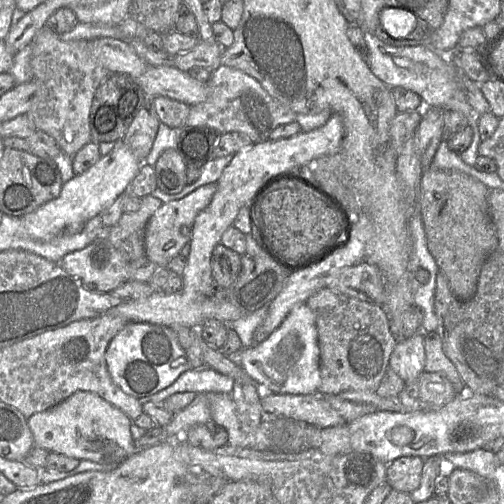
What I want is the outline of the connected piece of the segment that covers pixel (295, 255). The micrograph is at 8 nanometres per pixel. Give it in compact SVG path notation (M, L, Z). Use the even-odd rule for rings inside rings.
M291 180L273 185L251 212L252 234L261 246L264 237L271 248L287 261L304 264L332 247L346 228L344 216L316 189Z

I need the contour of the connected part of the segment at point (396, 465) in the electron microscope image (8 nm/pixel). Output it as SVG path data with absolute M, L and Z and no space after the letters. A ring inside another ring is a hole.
M400 457L387 465L386 481L391 489L407 494L417 489L424 461L419 457Z

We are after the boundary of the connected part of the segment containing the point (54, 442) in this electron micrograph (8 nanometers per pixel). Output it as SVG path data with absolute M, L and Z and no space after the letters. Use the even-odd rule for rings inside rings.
M77 391L59 404L33 414L28 418L28 425L35 446L44 448L49 452L63 454L79 460L90 460L99 464L121 464L138 451L130 432L131 421L122 411L96 393Z

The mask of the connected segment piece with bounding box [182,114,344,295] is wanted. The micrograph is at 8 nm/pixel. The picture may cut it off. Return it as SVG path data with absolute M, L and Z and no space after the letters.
M332 114L318 129L301 131L297 135L278 141L265 140L254 143L251 147L235 153L233 160L216 182L217 189L211 203L195 219L188 265L182 275L182 291L206 295L213 281L211 269L213 250L220 243L223 233L233 225L239 210L246 206L255 191L279 174L294 172L292 170L296 166L307 165L318 158L334 155L339 150L343 137L343 119L338 114Z

